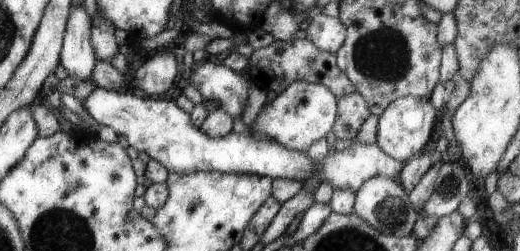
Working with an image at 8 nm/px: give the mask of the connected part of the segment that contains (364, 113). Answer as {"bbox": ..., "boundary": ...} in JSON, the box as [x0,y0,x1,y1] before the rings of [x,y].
{"bbox":[331,93,370,141],"boundary":[[[358,93],[345,95],[337,101],[337,120],[331,129],[335,138],[355,141],[363,123],[370,117],[366,100]]]}

